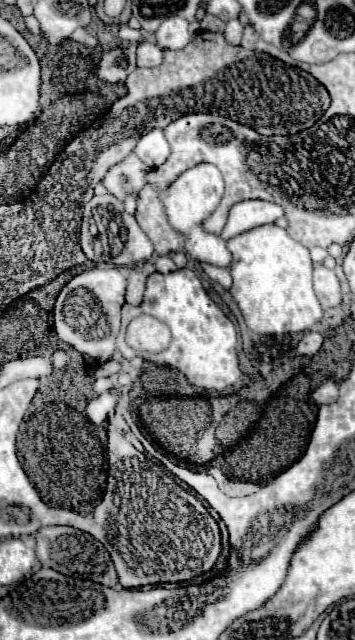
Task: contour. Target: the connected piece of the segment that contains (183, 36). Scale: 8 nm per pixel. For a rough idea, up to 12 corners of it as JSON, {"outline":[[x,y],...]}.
{"outline":[[181,16],[163,20],[157,44],[179,50],[189,44],[189,22]]}

